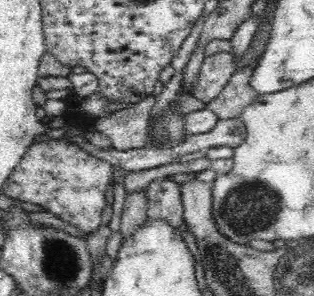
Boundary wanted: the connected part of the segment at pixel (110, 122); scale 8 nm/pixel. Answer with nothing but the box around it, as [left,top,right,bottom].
[95,95,158,150]

